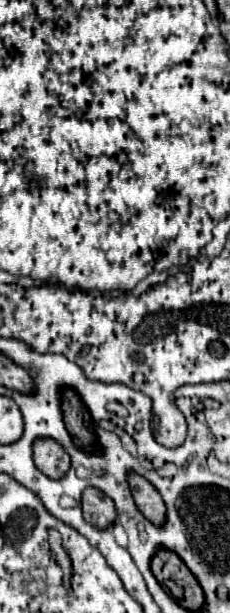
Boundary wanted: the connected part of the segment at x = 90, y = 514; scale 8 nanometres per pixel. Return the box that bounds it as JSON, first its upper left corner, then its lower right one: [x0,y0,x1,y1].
[83,487,117,527]

